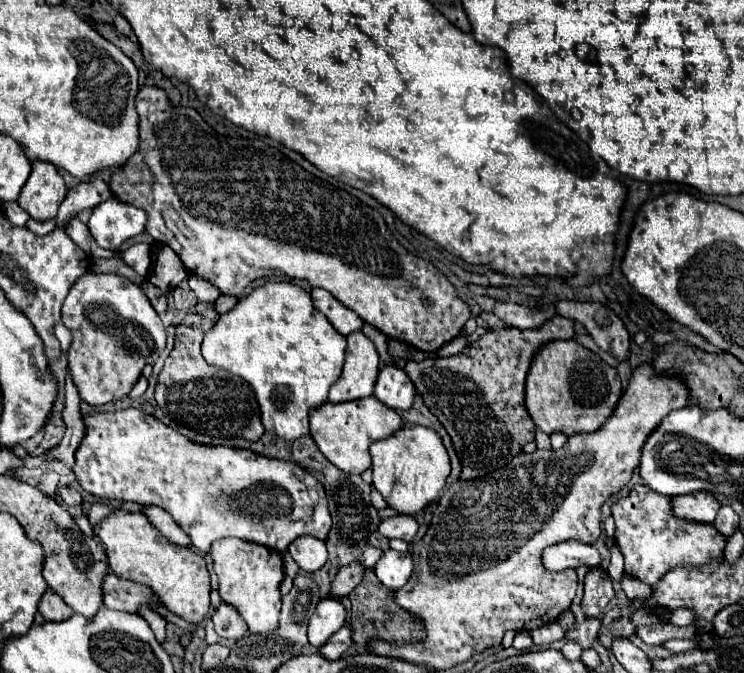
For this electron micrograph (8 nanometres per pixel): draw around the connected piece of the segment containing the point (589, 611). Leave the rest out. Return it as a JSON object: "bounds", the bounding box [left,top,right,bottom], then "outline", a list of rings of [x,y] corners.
{"bounds":[581,565,613,617],"outline":[[[601,565],[589,569],[589,573],[585,575],[585,595],[581,601],[583,613],[587,617],[601,615],[613,597],[613,581],[607,571]]]}

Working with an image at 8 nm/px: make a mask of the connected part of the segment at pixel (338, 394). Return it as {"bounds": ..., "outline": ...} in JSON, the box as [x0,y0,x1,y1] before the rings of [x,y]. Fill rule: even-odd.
{"bounds":[329,331,379,403],"outline":[[[361,331],[347,335],[347,355],[341,377],[329,391],[329,403],[345,403],[371,397],[379,373],[379,355],[371,339]]]}

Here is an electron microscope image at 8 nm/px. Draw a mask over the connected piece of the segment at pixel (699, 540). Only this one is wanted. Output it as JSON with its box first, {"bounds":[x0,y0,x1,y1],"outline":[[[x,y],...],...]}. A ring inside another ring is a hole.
{"bounds":[611,485,727,587],"outline":[[[637,485],[631,493],[611,505],[615,519],[615,543],[625,557],[625,573],[641,583],[653,587],[663,573],[679,567],[703,567],[711,559],[721,559],[727,537],[721,535],[711,523],[687,523],[671,515],[671,497],[663,497],[647,485]]]}

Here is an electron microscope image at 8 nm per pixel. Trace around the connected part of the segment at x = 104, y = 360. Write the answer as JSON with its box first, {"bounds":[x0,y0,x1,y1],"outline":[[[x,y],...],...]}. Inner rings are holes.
{"bounds":[61,273,165,405],"outline":[[[85,273],[69,291],[61,319],[73,335],[69,367],[79,395],[91,405],[129,397],[147,363],[165,349],[165,329],[141,287],[113,273]]]}

